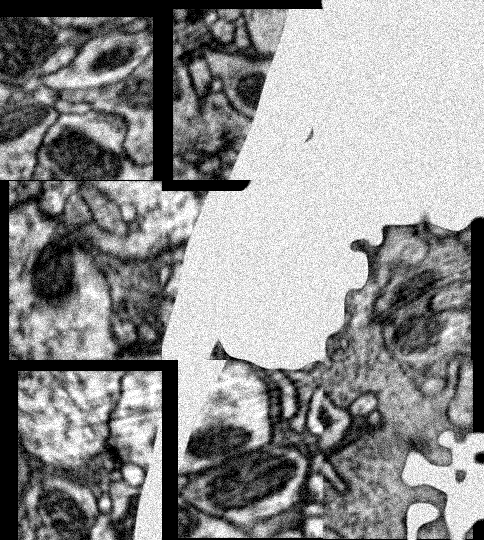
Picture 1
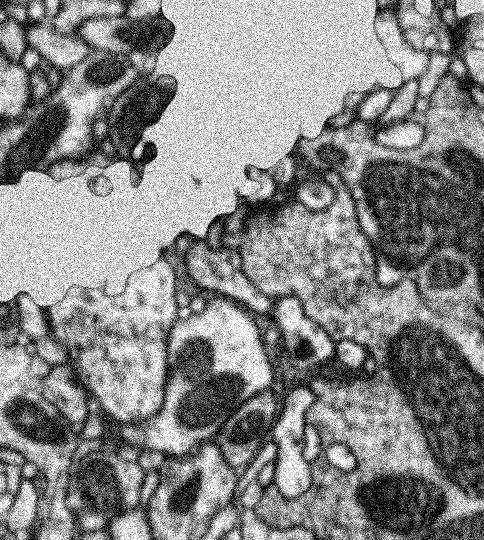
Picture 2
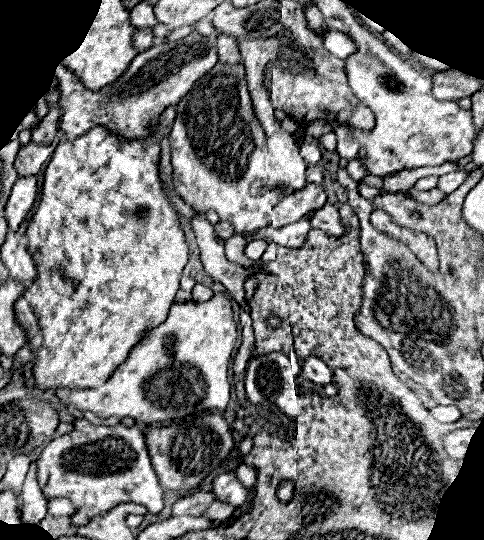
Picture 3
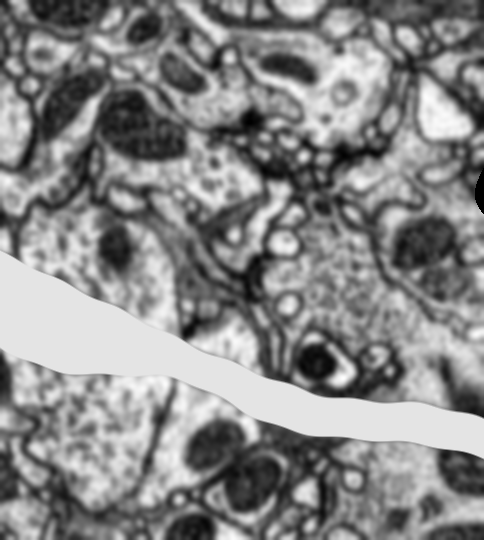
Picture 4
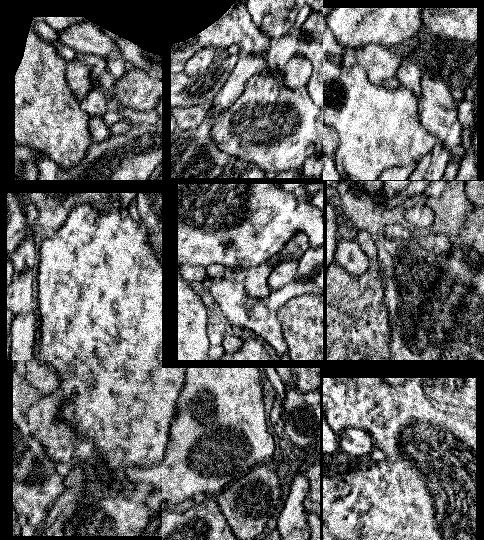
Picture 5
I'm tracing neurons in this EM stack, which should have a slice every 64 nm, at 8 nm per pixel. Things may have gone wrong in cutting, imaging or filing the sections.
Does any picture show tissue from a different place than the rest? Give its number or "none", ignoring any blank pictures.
none

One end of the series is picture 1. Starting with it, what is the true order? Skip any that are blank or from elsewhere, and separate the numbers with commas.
1, 4, 3, 5, 2

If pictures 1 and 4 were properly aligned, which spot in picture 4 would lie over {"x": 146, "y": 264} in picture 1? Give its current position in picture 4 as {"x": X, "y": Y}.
{"x": 205, "y": 237}

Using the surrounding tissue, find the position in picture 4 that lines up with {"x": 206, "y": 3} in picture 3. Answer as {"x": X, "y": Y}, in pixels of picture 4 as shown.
{"x": 74, "y": 39}

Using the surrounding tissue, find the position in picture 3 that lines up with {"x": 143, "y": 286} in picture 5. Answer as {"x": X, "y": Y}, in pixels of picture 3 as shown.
{"x": 152, "y": 209}

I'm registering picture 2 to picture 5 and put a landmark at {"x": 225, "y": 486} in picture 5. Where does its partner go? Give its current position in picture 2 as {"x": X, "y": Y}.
{"x": 220, "y": 425}

